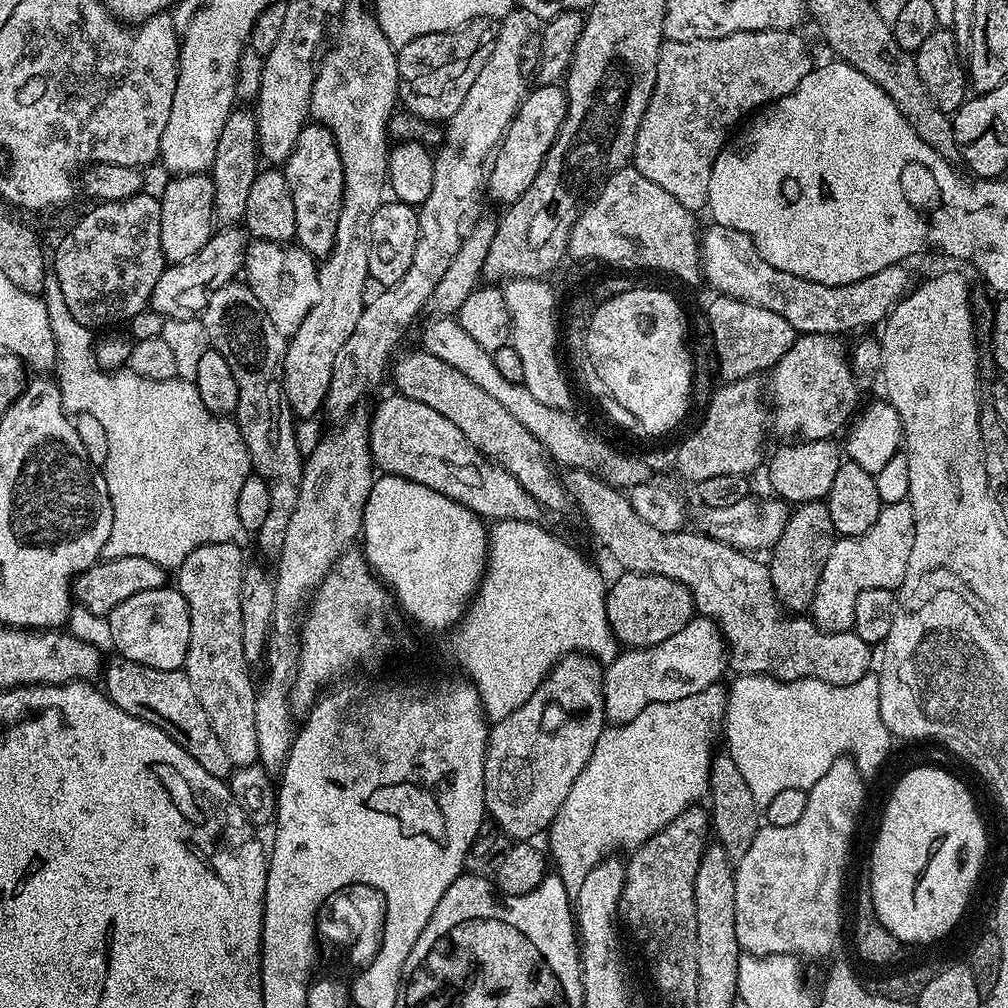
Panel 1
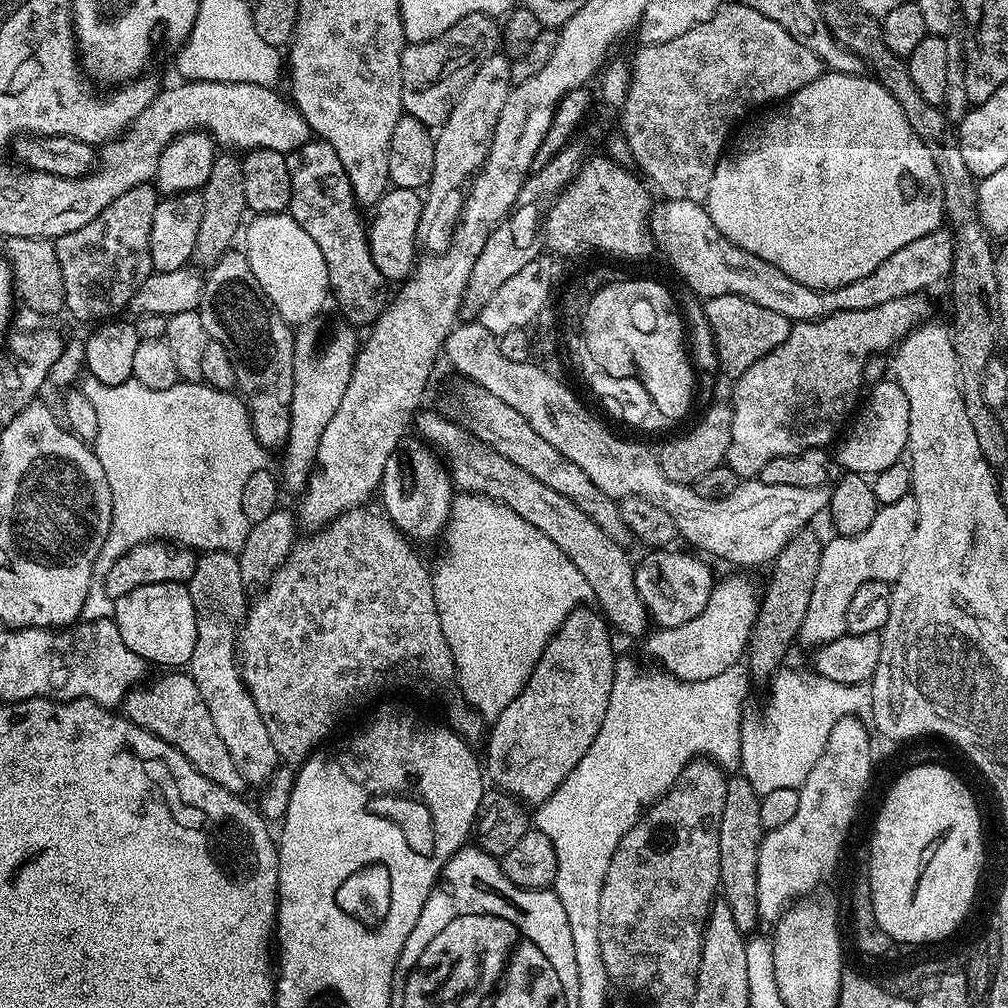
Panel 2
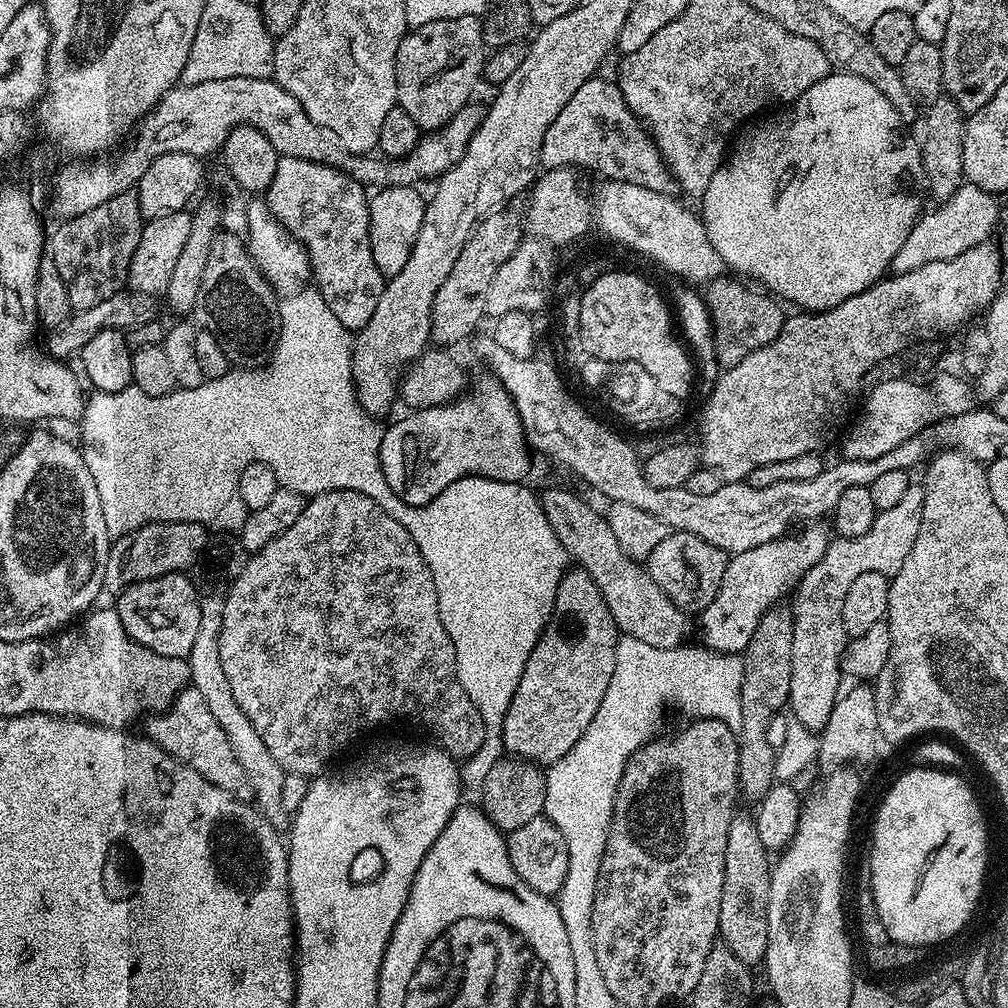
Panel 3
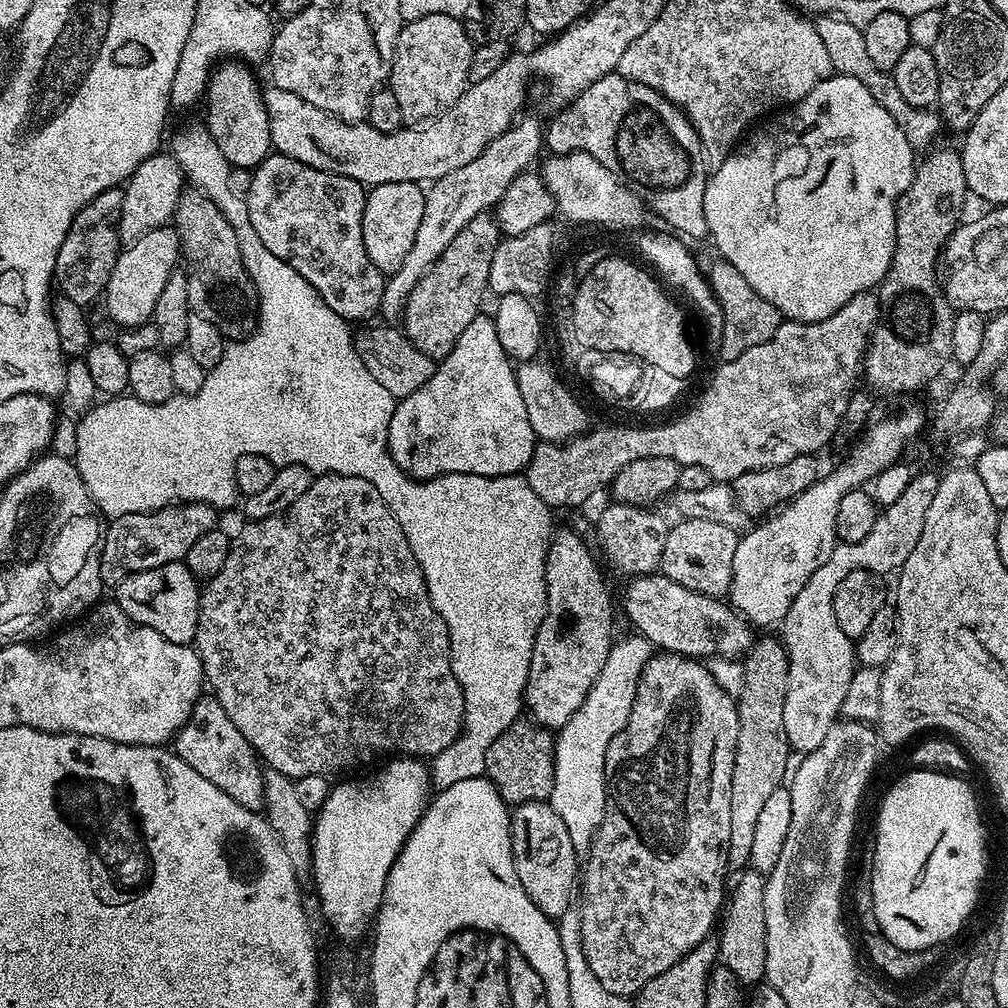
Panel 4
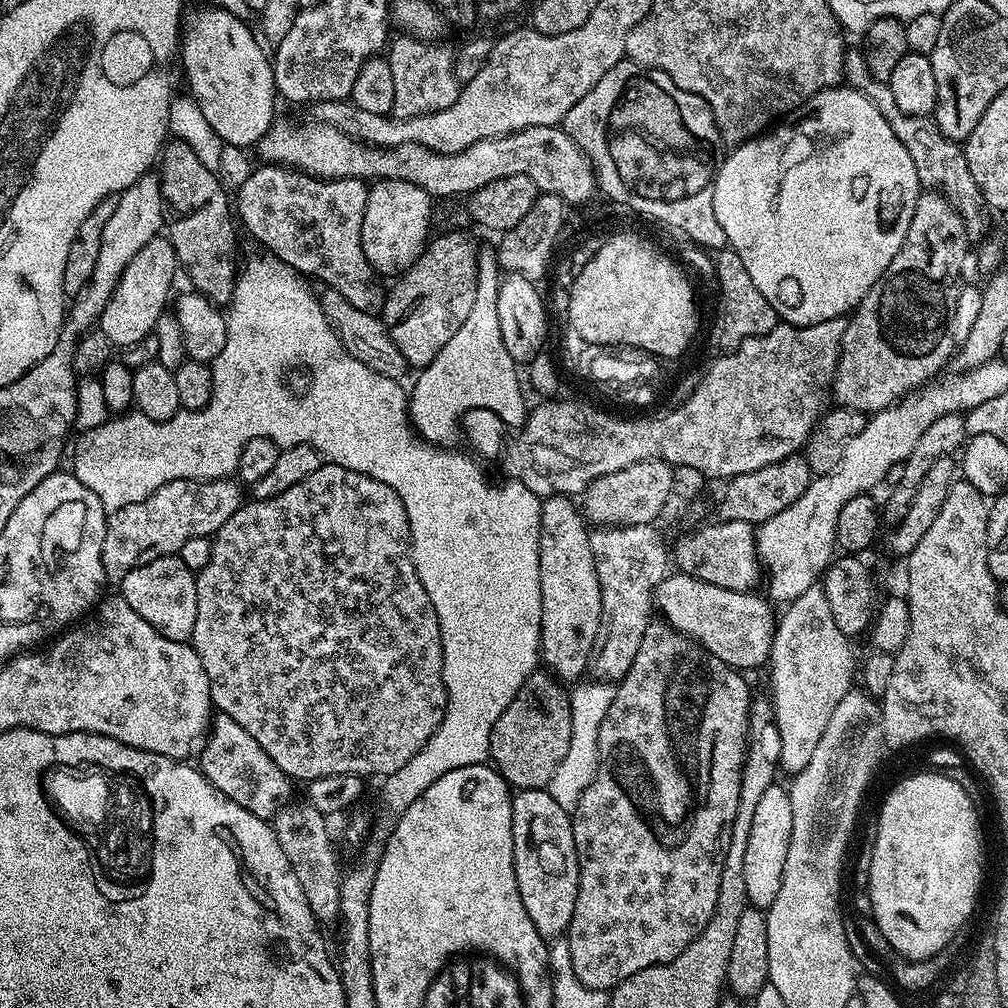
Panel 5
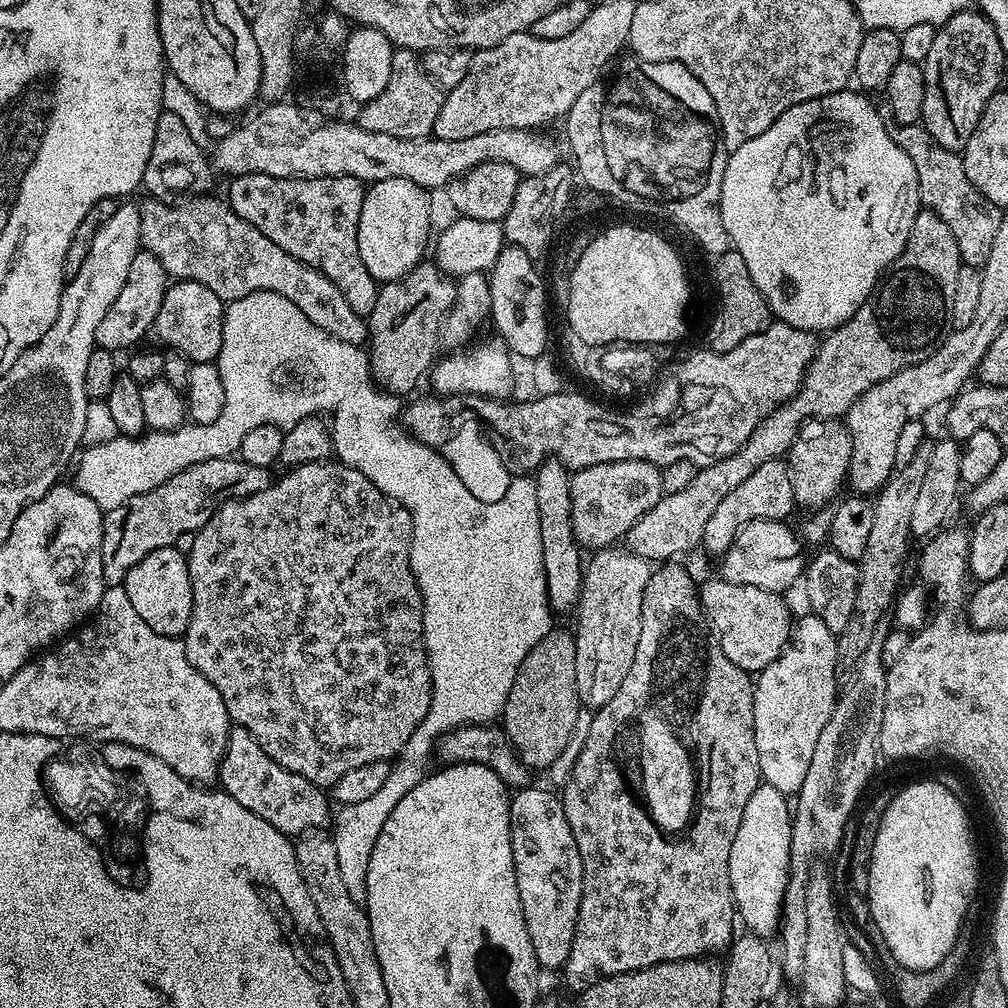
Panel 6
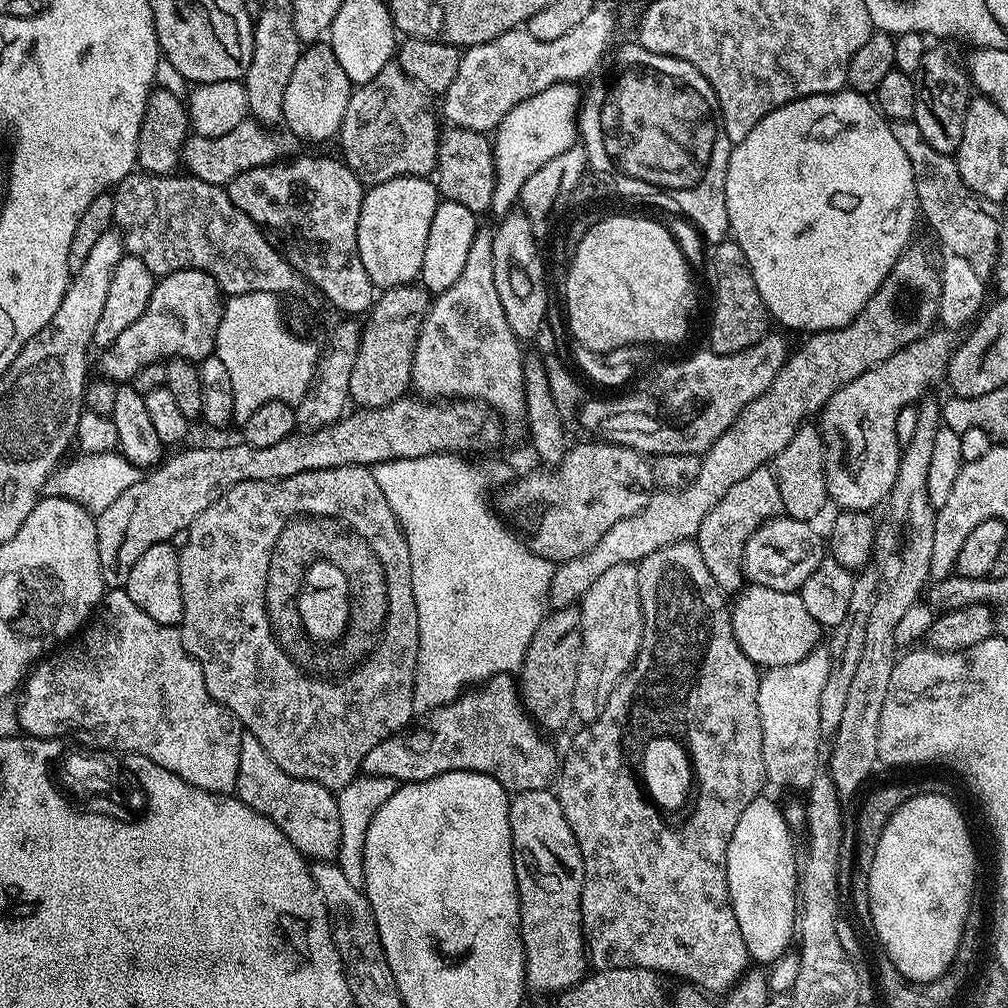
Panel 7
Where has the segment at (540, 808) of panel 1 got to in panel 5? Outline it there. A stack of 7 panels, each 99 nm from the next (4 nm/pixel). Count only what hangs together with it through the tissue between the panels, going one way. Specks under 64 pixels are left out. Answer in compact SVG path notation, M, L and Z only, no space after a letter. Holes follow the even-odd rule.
M550 496L540 506L540 541L538 542L538 574L540 575L540 589L542 590L542 622L540 623L540 660L543 667L551 672L557 680L569 682L579 681L583 672L587 673L590 668L592 649L596 646L596 635L600 632L600 619L602 618L602 590L598 586L598 570L594 570L594 554L590 550L590 528L586 523L581 509L576 508L567 496Z

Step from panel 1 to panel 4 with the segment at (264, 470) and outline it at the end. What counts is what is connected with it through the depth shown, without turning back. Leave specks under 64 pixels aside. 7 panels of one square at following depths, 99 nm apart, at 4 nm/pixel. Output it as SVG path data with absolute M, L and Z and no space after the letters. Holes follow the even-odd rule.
M189 187L180 193L174 227L180 236L183 263L188 263L186 273L191 315L214 322L214 326L218 326L220 333L229 341L243 340L256 329L260 299L250 274L246 274L246 266L242 266L242 254L238 254L234 226L222 218L222 210L218 210L218 206L214 206L206 194Z

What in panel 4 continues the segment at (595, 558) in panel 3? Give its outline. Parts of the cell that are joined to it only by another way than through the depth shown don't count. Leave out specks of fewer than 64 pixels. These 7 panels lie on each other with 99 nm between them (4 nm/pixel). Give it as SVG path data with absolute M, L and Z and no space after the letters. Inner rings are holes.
M662 574L637 576L629 579L627 584L624 612L628 615L629 622L636 627L633 629L646 637L653 646L693 658L740 658L752 647L753 625L731 603L686 590L684 586L678 586L678 582L670 582L670 578Z

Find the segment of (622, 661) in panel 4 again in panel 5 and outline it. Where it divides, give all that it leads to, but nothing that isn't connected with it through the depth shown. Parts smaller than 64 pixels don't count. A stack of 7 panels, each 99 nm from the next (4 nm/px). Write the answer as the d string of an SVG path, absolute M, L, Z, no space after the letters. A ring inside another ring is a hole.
M591 682L592 684L584 684L581 683L579 686L581 688L571 689L570 692L570 714L572 715L572 721L570 722L570 746L566 750L566 758L562 758L562 766L558 766L558 770L554 770L554 778L550 778L550 782L548 783L546 791L550 793L550 795L554 798L554 802L558 802L558 806L562 806L563 808L567 808L569 810L575 808L576 803L578 802L578 798L582 798L582 794L586 790L586 786L590 786L590 782L594 777L596 777L596 771L600 768L600 755L598 754L598 730L602 726L602 718L606 718L606 710L610 710L610 702L614 698L614 694L616 693L615 687L611 683L608 682Z

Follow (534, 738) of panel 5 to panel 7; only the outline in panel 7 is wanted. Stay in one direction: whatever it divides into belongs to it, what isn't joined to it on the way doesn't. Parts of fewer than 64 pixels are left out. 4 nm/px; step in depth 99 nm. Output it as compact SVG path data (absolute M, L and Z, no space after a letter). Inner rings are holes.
M573 606L549 611L538 630L534 630L530 646L526 646L526 658L518 673L520 701L536 727L545 733L556 732L567 726L568 719L573 719L574 682L578 679L583 645L580 610Z

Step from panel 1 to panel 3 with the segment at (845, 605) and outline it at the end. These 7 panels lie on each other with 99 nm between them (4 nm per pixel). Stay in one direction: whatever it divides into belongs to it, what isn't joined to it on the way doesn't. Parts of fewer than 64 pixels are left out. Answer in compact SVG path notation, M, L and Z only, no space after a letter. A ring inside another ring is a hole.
M912 482L899 503L889 509L877 511L874 518L874 526L866 530L858 538L846 538L841 536L833 539L828 545L826 554L814 567L801 578L797 586L794 599L790 604L792 617L794 618L794 662L790 662L790 694L787 707L792 708L795 723L801 724L810 732L819 733L826 726L830 718L830 710L834 710L836 700L842 694L840 680L840 659L844 653L844 646L850 637L842 626L842 598L846 598L846 590L850 590L854 578L862 574L882 574L889 578L895 576L898 570L902 570L902 562L906 562L906 554L914 547L914 538L918 538L918 530L922 526L922 510L924 509L924 485L920 482Z

